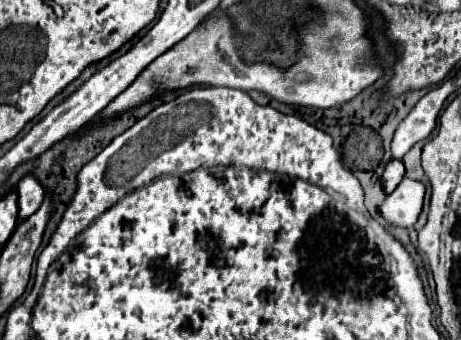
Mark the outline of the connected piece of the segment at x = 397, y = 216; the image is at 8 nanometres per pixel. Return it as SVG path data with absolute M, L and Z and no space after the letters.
M405 177L397 185L397 189L383 201L381 215L389 225L409 229L417 223L417 217L423 209L423 197L425 197L425 185L421 181Z

